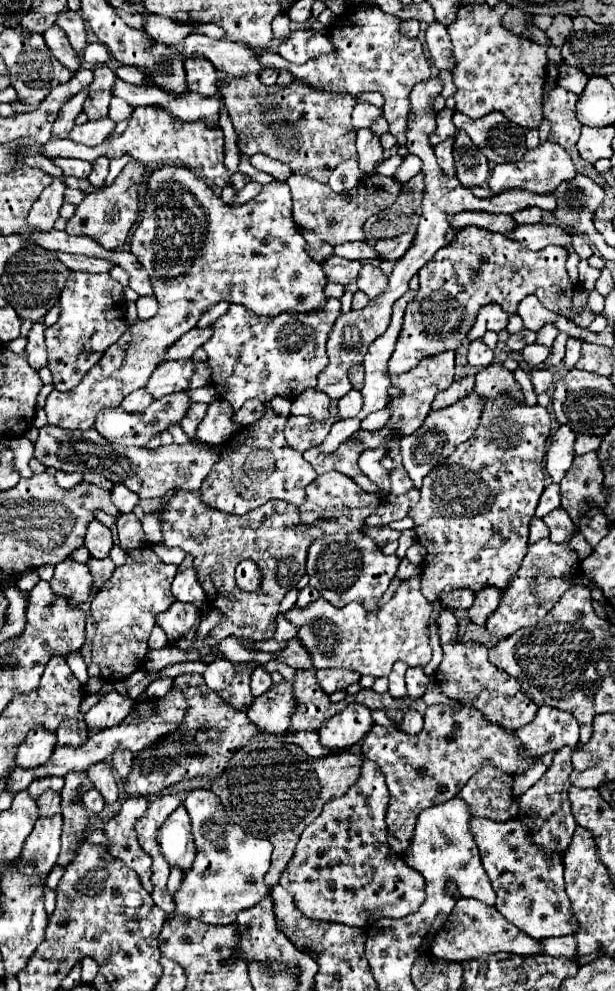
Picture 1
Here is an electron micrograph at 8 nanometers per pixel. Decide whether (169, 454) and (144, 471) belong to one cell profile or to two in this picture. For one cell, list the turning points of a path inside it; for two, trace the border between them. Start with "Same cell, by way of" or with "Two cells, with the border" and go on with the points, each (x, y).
Same cell, by way of (151, 458)

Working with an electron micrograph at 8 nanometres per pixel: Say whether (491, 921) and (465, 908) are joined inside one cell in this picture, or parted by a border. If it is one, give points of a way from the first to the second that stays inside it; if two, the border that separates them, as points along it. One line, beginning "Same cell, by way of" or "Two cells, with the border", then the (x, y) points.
Same cell, by way of (483, 919)

